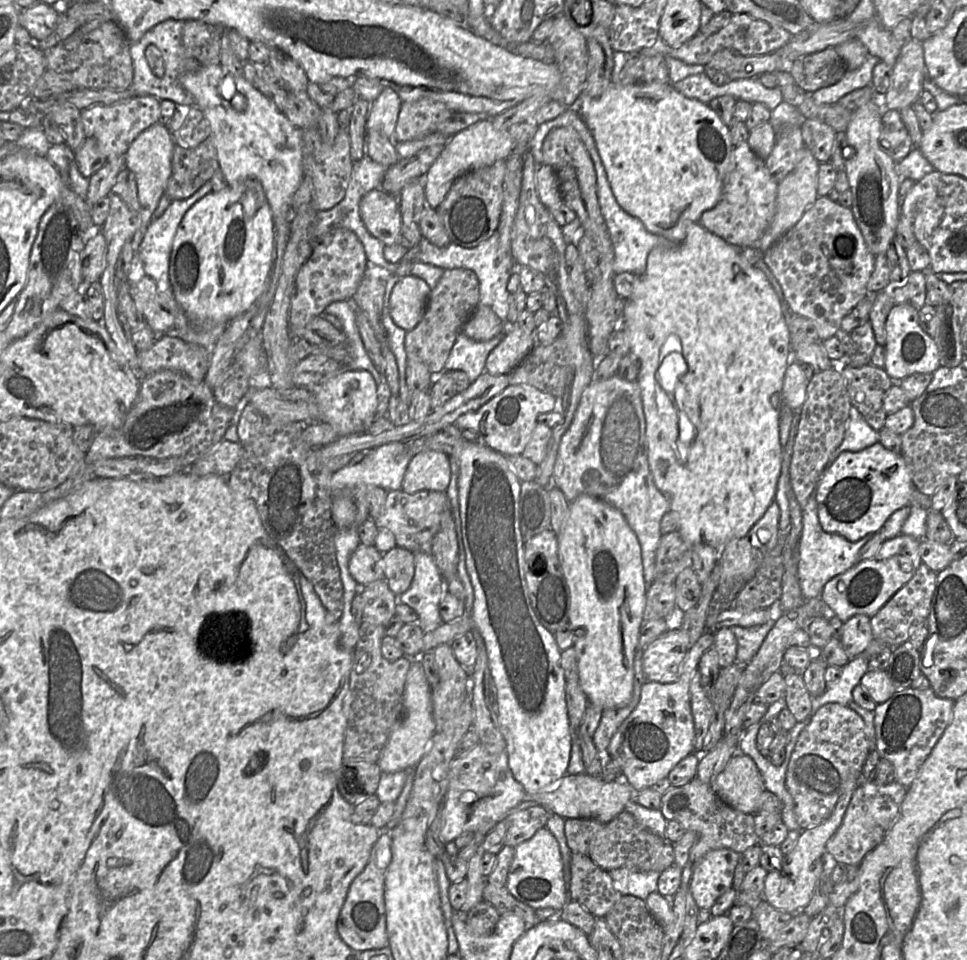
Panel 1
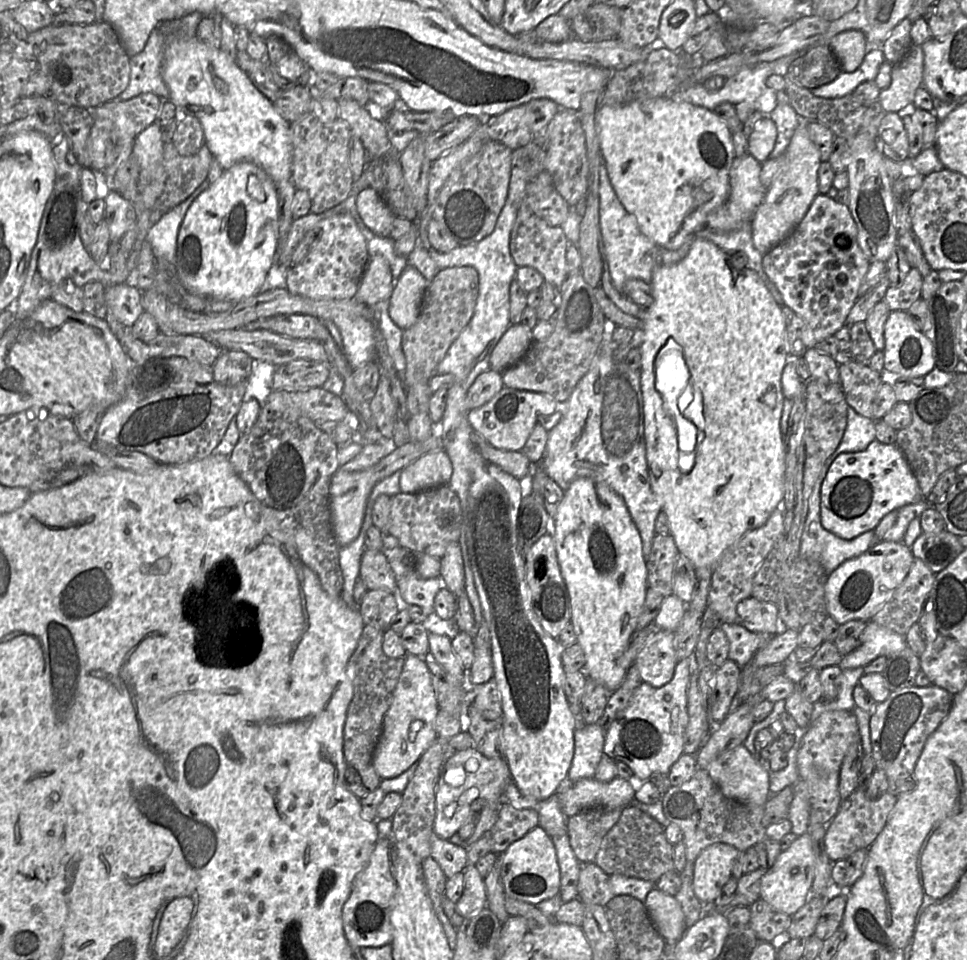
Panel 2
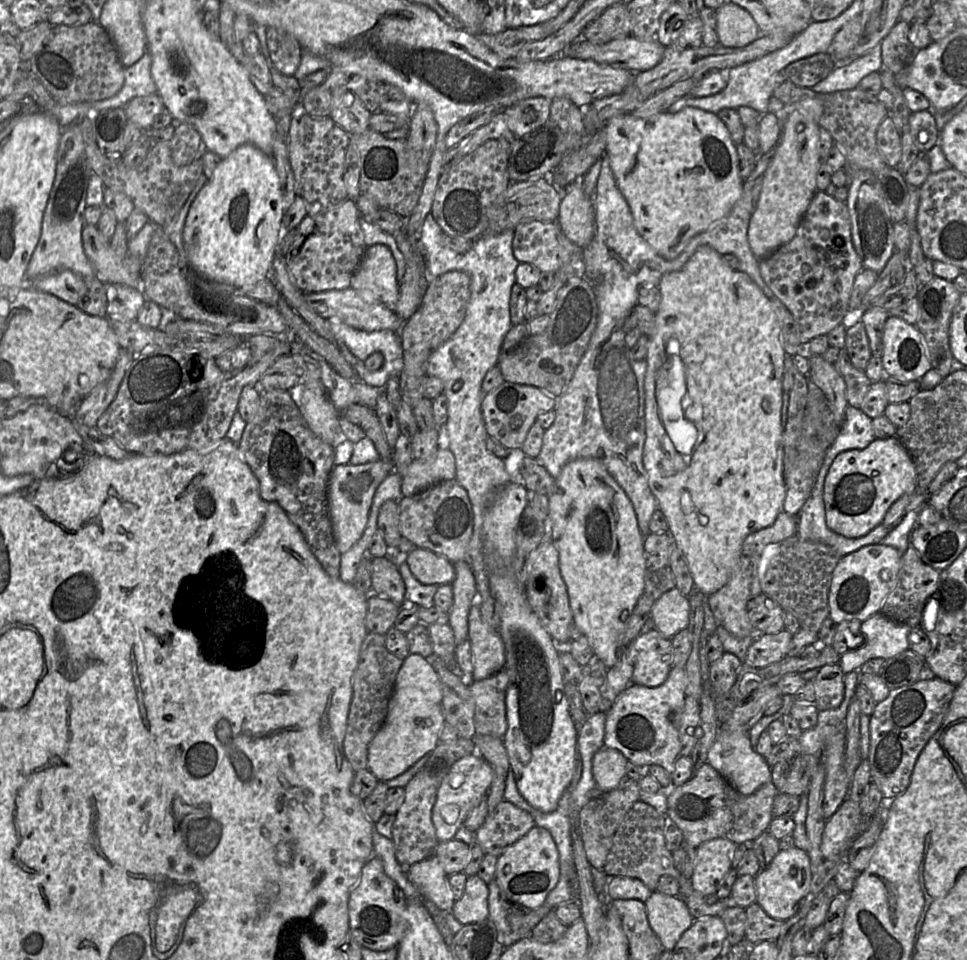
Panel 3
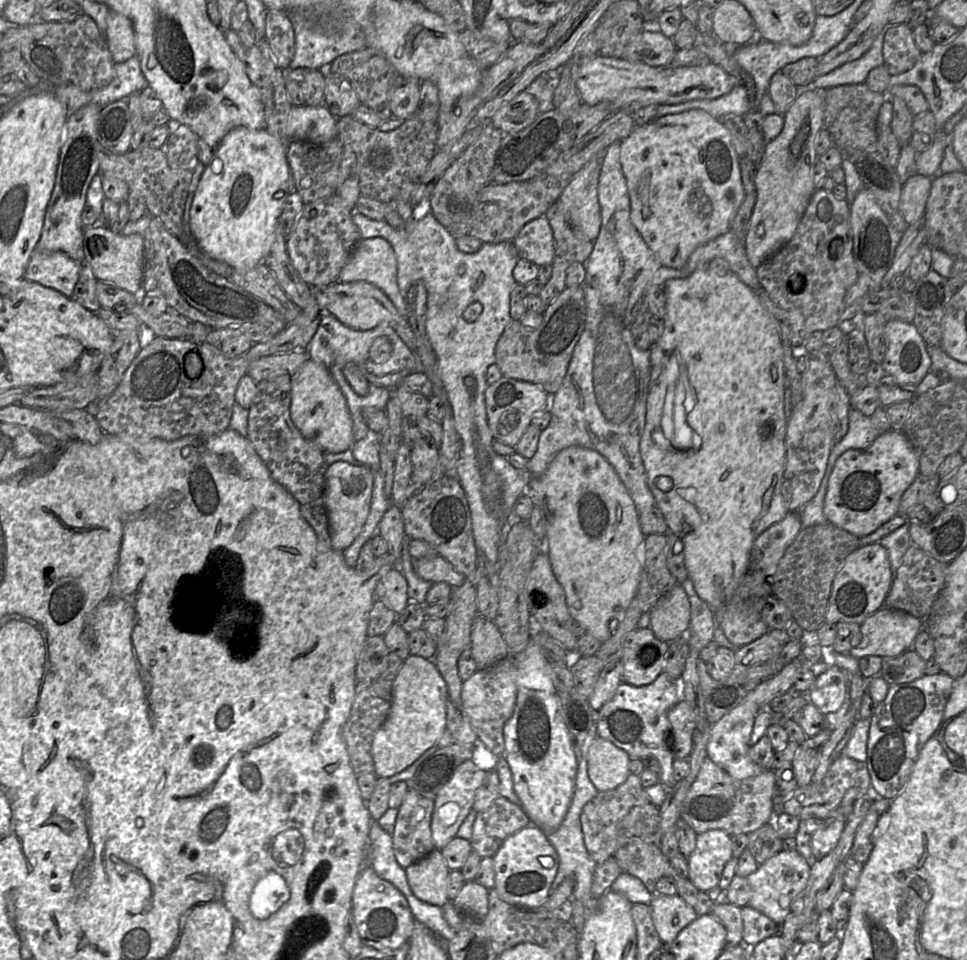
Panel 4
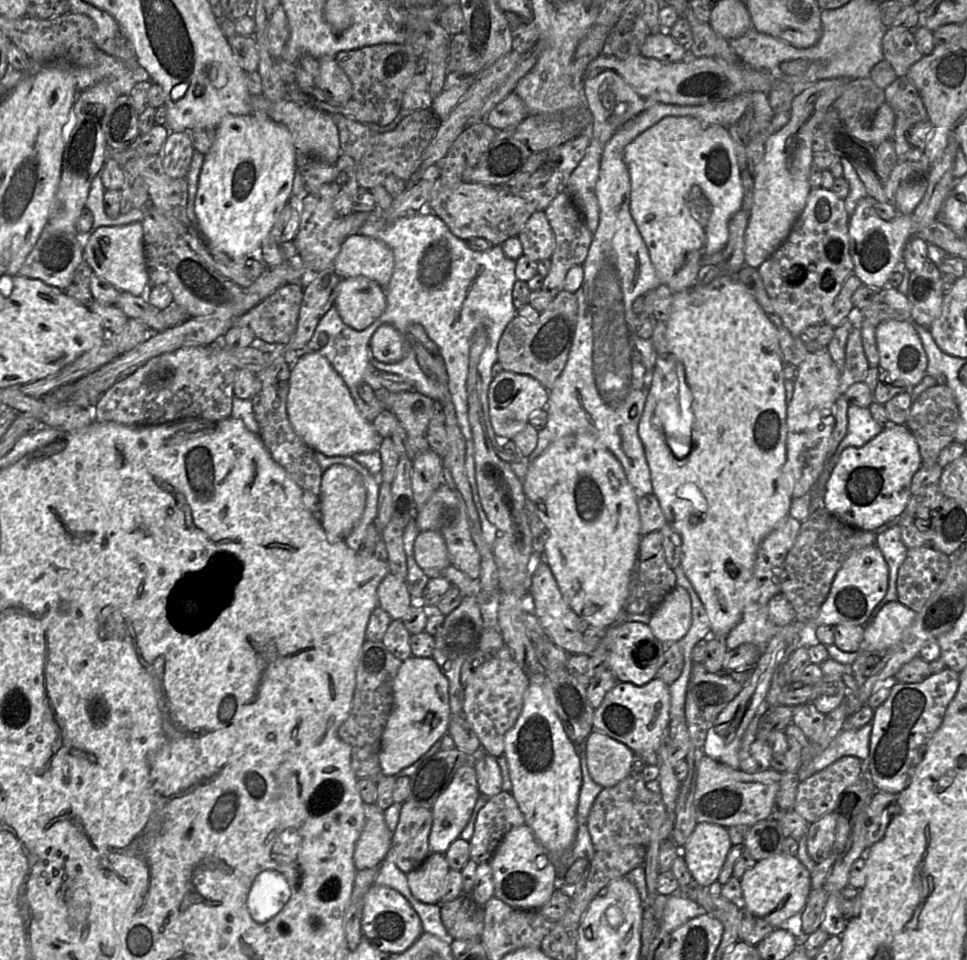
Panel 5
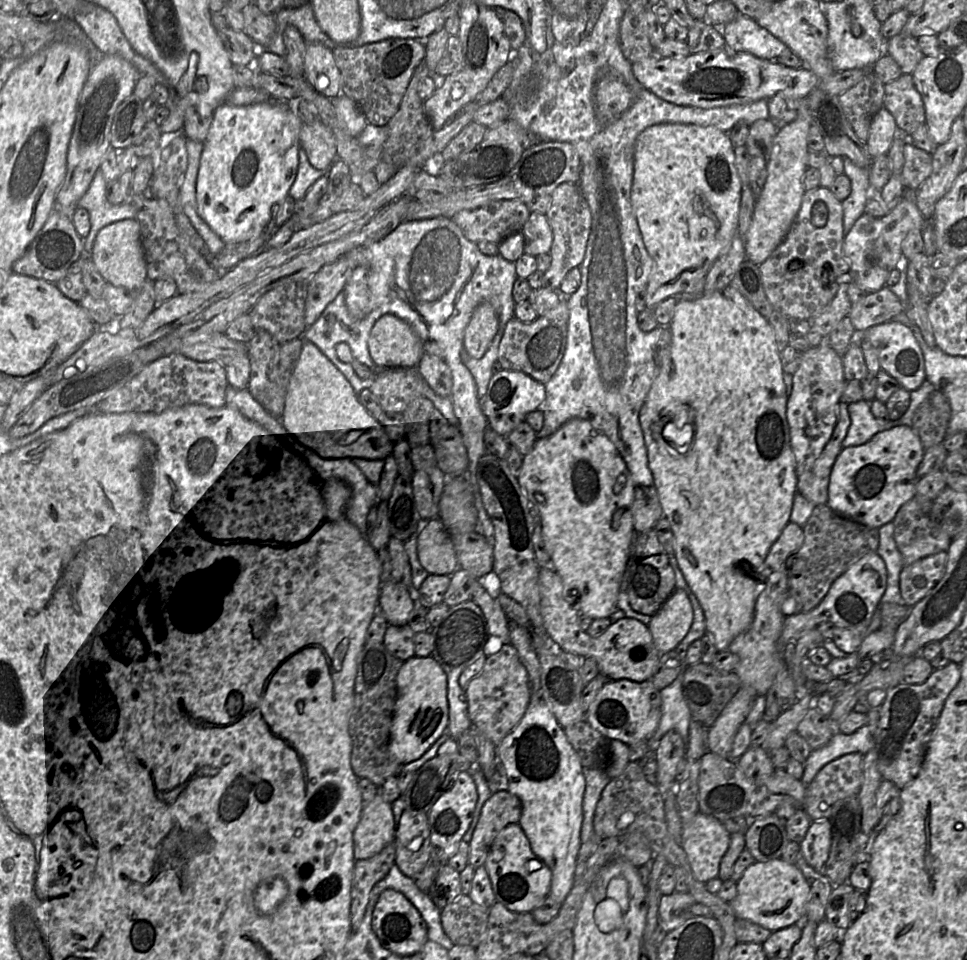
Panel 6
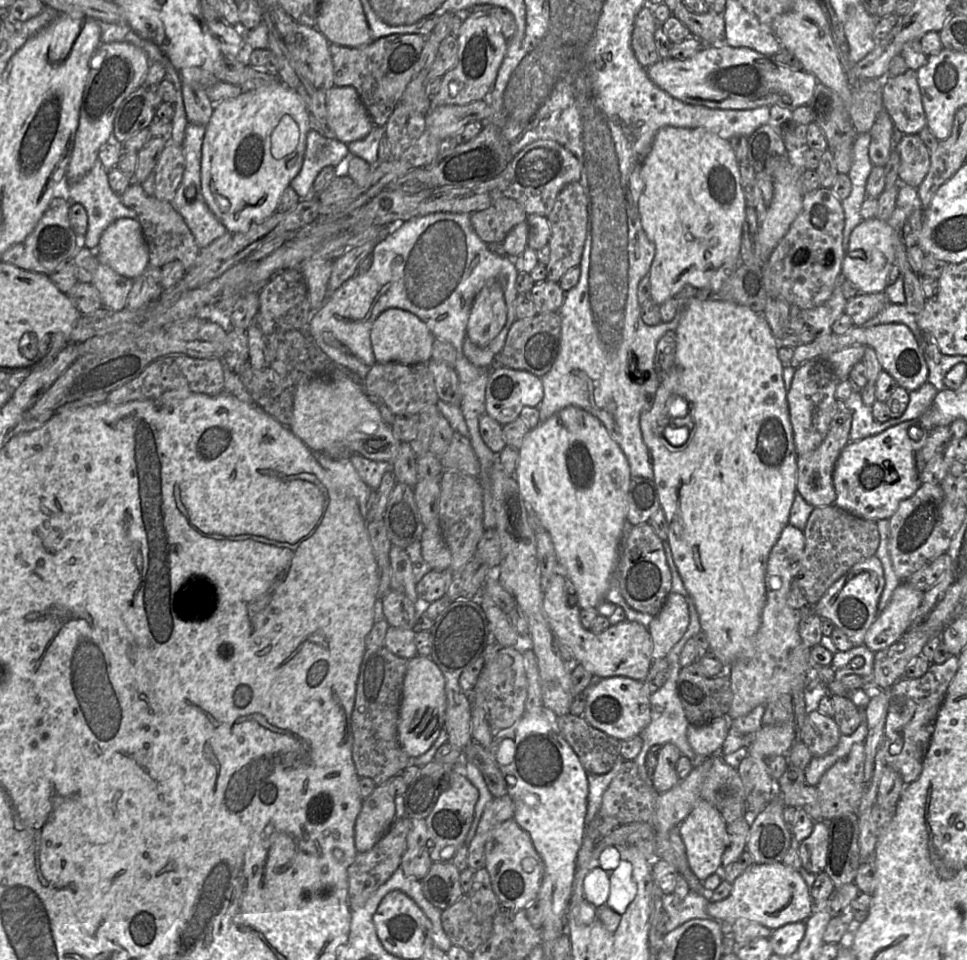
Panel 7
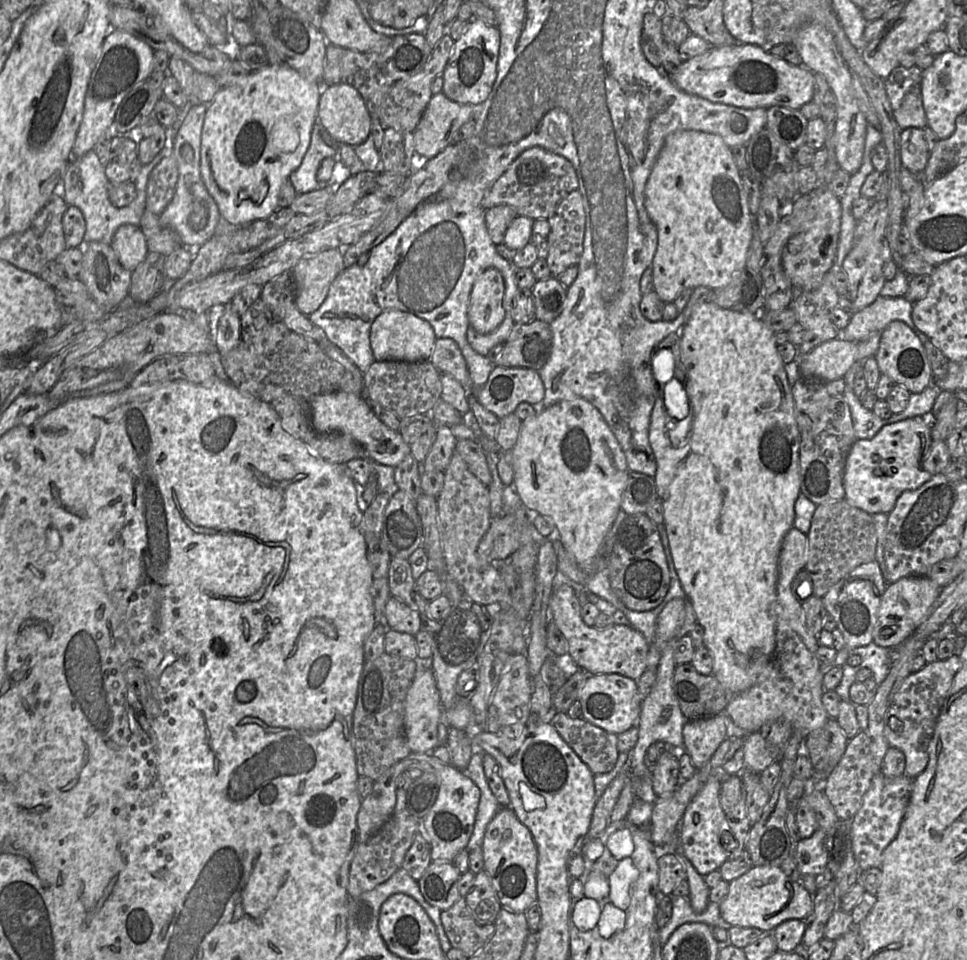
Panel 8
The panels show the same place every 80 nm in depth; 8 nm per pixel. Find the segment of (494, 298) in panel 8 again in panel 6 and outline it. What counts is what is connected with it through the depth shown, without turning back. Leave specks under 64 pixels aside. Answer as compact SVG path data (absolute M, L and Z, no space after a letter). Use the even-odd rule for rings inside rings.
M489 302L479 304L465 329L464 348L469 356L480 359L488 350L499 327L499 316Z

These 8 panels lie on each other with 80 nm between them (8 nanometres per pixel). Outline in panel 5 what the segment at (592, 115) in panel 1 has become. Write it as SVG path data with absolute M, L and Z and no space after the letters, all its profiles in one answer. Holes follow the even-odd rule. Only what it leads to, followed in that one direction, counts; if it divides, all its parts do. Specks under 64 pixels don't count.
M666 116L627 144L624 148L623 158L629 170L631 181L630 213L647 247L651 263L659 279L659 284L668 286L673 294L682 292L697 284L702 257L714 254L724 247L728 240L729 221L742 208L743 186L741 170L728 128L719 124L705 123L692 116Z

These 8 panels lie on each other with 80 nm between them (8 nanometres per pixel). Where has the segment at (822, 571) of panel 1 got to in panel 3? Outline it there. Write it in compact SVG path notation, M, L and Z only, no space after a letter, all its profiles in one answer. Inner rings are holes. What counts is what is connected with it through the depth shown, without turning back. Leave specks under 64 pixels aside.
M817 477L811 494L797 516L797 536L802 540L821 542L833 547L843 557L866 545L878 544L890 529L882 523L866 535L847 538L830 530L825 520L823 489L826 477Z

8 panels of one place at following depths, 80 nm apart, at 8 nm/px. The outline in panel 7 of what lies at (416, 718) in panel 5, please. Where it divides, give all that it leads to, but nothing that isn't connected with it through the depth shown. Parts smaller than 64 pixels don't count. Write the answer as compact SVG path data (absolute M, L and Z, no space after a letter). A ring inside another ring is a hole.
M416 655L409 659L403 682L398 718L398 739L410 758L424 754L444 727L446 712L445 679L430 657Z

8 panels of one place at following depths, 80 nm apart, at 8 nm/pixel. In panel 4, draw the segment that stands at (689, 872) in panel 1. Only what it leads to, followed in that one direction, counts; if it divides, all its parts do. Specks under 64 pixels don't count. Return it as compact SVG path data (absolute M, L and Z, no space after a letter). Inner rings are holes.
M706 757L682 803L681 819L696 834L712 829L724 830L729 835L750 834L763 825L773 822L775 816L773 812L774 777L773 770L765 769L755 777L735 779Z

